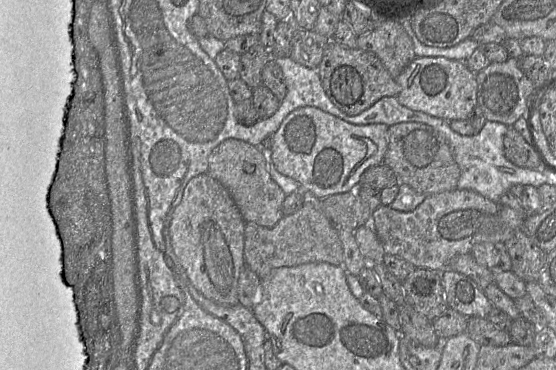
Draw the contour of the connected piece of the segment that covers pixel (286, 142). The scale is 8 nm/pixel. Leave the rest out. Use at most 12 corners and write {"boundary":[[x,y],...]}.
{"boundary":[[313,106],[288,114],[271,159],[318,199],[383,163],[385,124]]}

